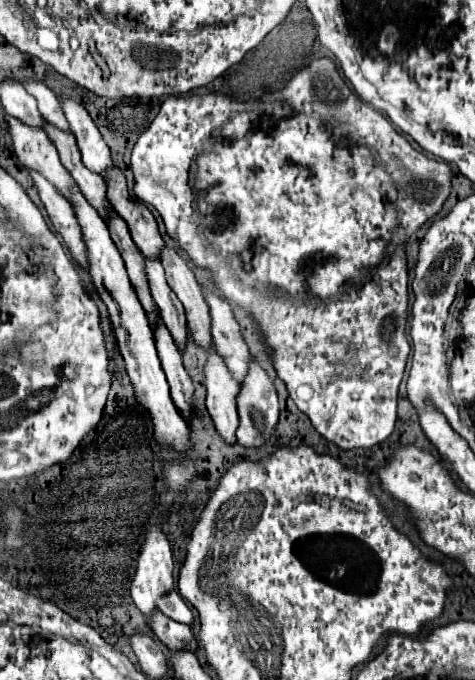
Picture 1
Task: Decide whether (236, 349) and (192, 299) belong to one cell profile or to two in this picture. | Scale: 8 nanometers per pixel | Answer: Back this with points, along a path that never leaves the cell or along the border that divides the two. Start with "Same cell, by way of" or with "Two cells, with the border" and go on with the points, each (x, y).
Two cells, with the border (204, 287), (203, 295), (210, 309), (211, 333), (214, 341), (215, 351)

